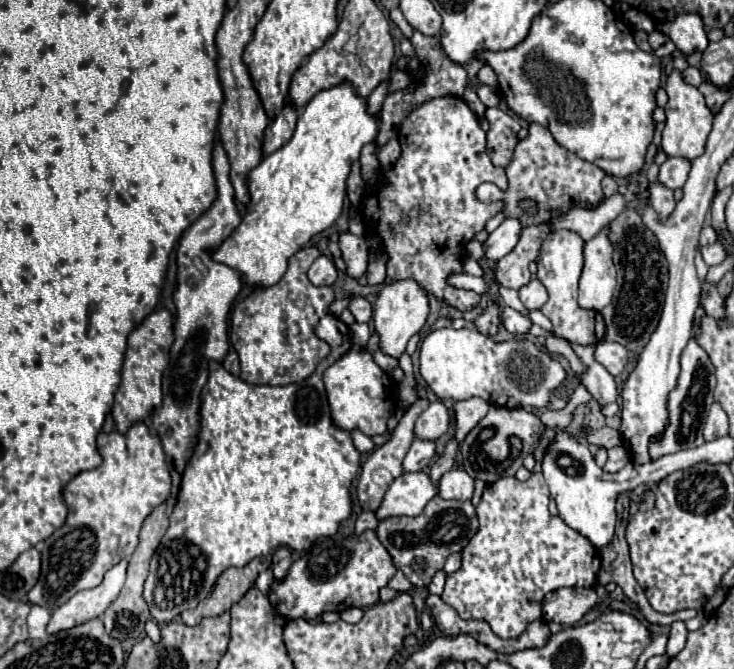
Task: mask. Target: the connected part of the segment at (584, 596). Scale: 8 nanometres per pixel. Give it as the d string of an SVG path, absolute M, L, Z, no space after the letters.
M562 587L550 591L542 601L542 619L560 625L578 623L584 613L596 603L596 591L582 587Z

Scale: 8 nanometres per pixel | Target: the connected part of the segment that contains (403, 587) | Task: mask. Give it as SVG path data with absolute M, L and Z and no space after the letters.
M398 571L398 573L396 573L392 579L390 579L388 587L396 589L396 591L408 591L408 589L410 589L410 581L406 579L406 575L404 575L402 571Z

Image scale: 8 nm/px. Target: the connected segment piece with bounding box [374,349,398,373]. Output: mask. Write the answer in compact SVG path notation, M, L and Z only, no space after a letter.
M380 349L374 353L374 361L376 361L386 373L390 373L392 369L398 367L398 359L396 359L396 357L390 357L390 355L386 355L386 353L382 353Z

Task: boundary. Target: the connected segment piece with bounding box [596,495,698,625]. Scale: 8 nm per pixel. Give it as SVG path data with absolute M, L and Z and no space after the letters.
M620 495L618 501L616 501L616 515L618 515L618 521L616 521L616 533L614 533L614 539L610 541L610 545L606 545L606 547L600 549L600 561L602 561L602 565L600 565L598 581L596 581L596 583L598 583L598 585L606 585L606 583L614 581L616 585L620 585L620 587L624 589L624 595L626 595L632 603L636 603L636 605L640 607L644 619L650 621L650 623L656 623L656 625L672 625L674 621L688 621L688 619L696 617L698 611L695 609L678 611L676 617L674 617L674 615L668 617L668 615L660 615L660 613L656 613L656 611L650 607L650 603L648 603L648 599L646 599L642 587L638 585L638 581L636 581L634 575L632 575L632 563L630 563L628 543L626 543L626 537L624 537L624 531L626 531L626 525L628 525L628 517L630 517L630 515L628 515L628 507L630 507L630 499L628 499L628 495Z

